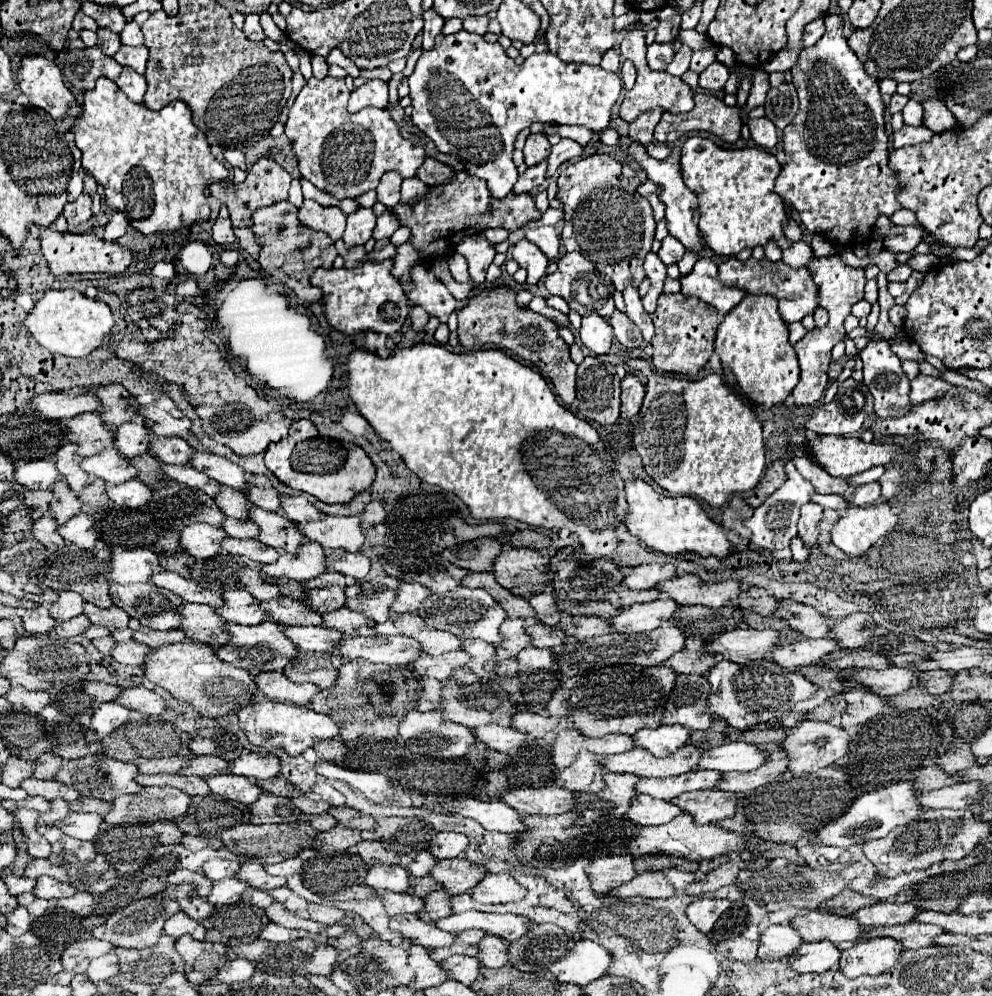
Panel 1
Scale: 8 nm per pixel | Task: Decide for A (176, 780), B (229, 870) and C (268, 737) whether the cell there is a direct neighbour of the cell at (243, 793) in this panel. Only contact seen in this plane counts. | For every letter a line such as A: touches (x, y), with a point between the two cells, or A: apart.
A: touches (209, 786)
B: apart
C: apart

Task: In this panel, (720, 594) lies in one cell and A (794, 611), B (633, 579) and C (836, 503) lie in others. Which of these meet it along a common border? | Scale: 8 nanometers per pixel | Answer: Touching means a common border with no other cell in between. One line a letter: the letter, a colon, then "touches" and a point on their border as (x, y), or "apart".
A: apart
B: touches (665, 580)
C: apart

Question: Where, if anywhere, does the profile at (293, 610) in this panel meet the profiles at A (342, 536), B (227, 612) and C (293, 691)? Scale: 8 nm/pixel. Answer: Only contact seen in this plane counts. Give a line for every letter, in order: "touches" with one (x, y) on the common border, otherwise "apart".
A: apart
B: touches (265, 610)
C: apart

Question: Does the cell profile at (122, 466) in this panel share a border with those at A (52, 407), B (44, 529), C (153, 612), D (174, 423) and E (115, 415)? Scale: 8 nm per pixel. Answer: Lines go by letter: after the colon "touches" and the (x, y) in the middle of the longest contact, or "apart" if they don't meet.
A: apart
B: apart
C: apart
D: apart
E: apart

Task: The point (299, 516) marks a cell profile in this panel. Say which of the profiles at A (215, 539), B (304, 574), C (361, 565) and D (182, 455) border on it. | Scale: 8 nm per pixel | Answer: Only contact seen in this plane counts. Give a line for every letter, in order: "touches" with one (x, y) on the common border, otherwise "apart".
A: apart
B: apart
C: apart
D: apart

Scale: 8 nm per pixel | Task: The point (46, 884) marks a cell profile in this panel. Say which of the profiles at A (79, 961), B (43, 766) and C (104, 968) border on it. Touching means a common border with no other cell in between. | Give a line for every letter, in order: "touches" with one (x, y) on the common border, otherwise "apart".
A: apart
B: apart
C: apart

